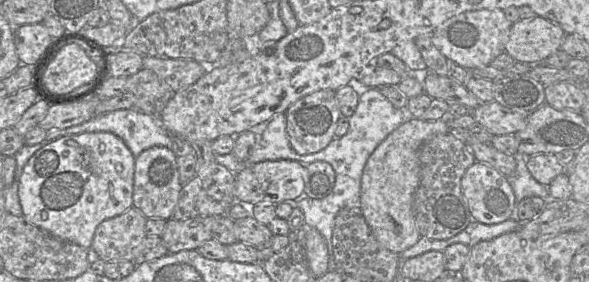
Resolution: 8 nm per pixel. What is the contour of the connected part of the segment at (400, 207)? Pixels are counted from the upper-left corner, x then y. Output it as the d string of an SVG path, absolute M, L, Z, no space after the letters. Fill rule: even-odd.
M407 118L376 147L365 164L360 208L375 238L396 254L412 247L421 237L413 214L413 199L421 178L419 149L425 141L450 131L442 119Z

